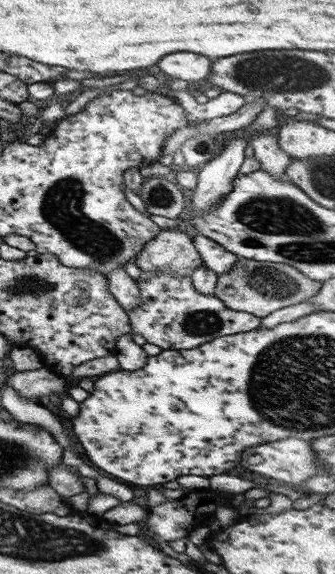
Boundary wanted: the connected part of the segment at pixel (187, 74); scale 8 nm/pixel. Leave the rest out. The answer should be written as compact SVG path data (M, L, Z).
M172 53L162 57L158 63L158 69L169 75L172 80L200 81L210 74L210 59L194 53Z

